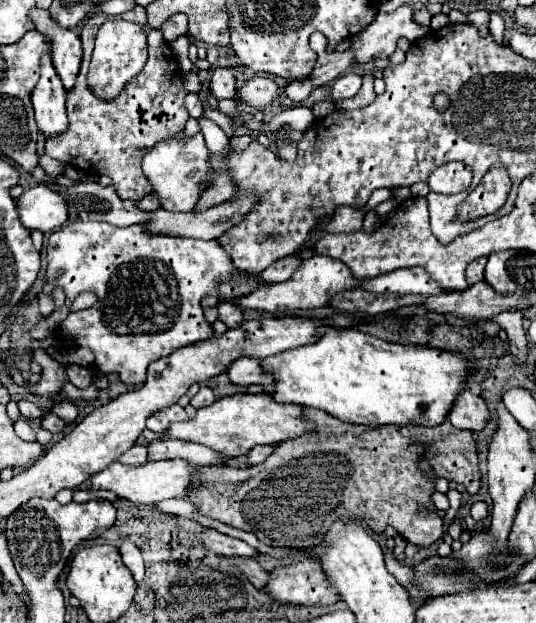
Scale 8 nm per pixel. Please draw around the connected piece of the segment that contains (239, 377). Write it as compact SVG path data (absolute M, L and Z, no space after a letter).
M238 358L238 362L232 362L228 378L232 384L238 386L250 386L250 384L262 384L266 388L272 386L272 378L262 372L260 360L256 358Z

